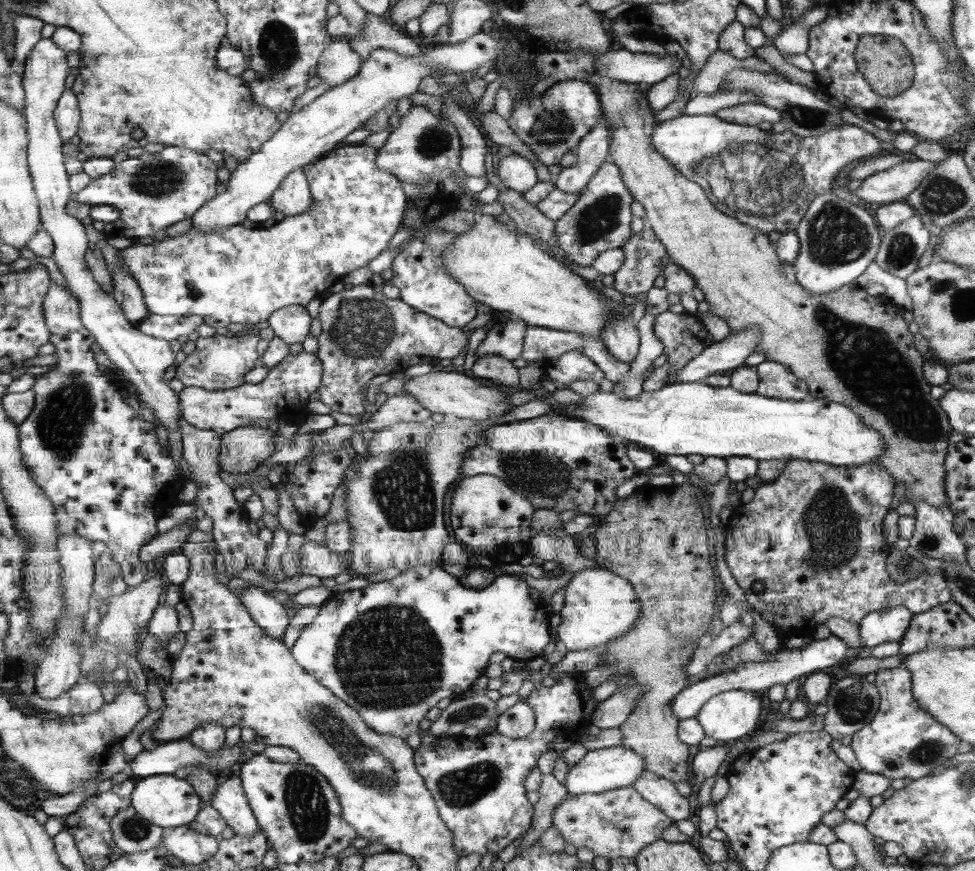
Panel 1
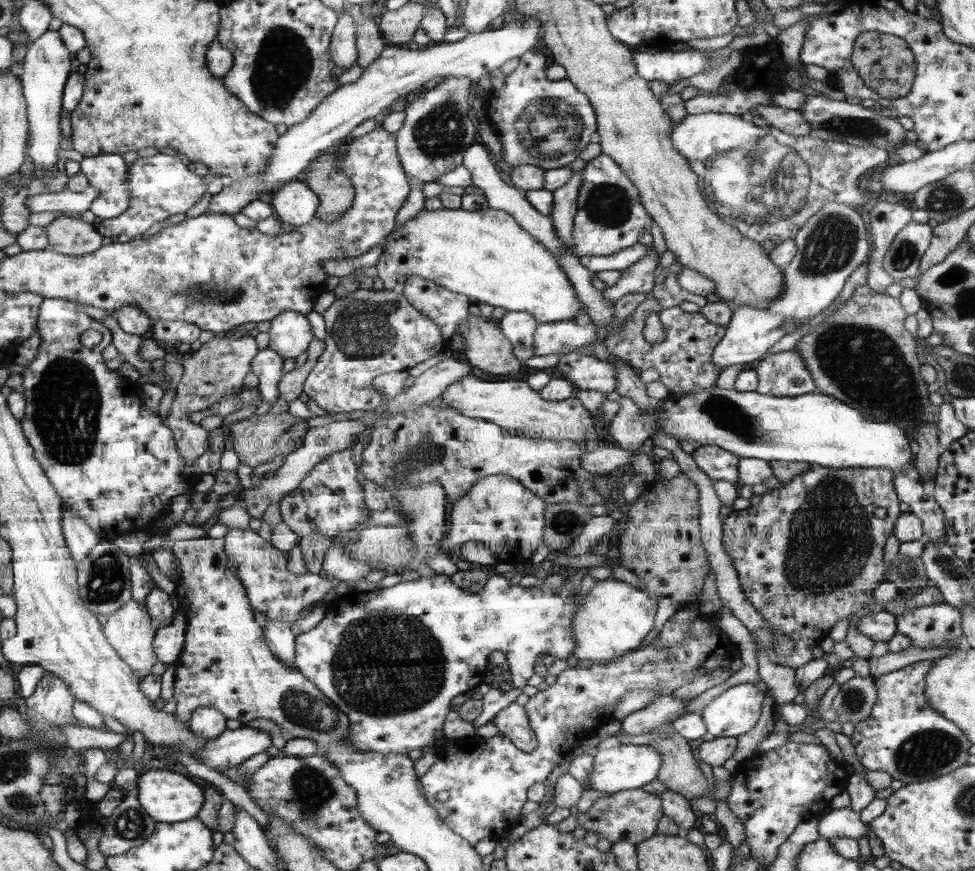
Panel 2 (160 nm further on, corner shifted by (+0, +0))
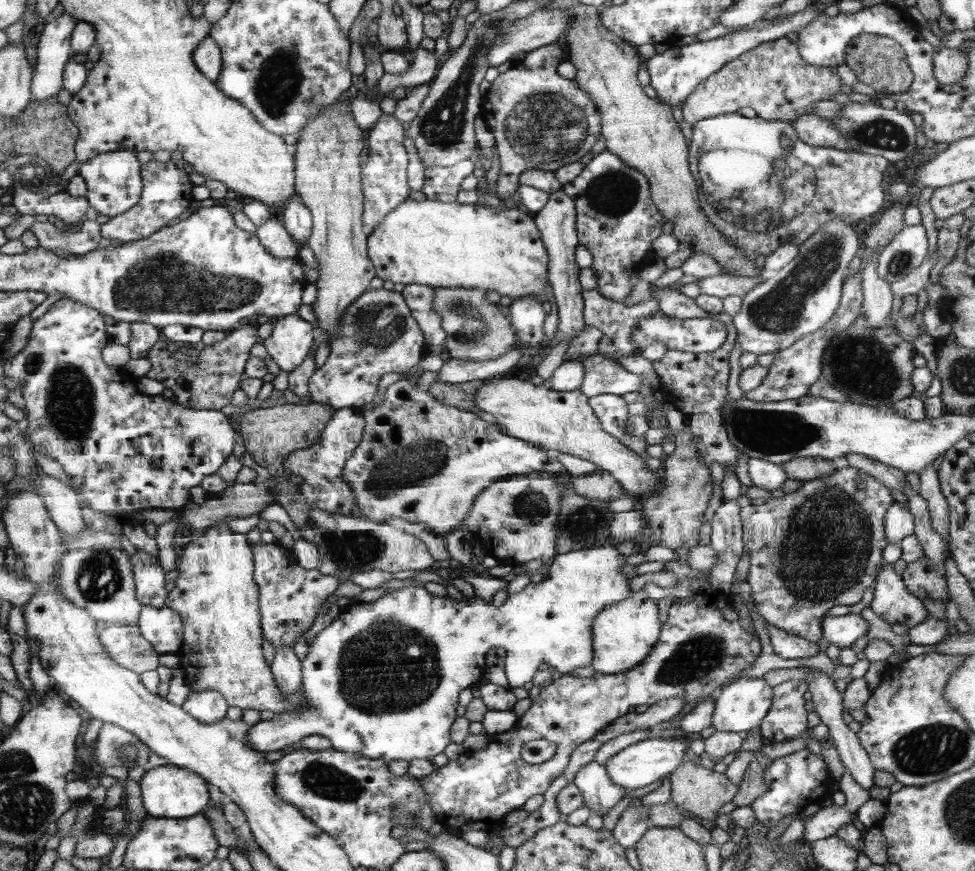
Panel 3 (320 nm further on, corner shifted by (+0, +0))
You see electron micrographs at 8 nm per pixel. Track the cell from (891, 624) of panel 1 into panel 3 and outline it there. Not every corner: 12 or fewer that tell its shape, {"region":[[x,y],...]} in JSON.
{"region":[[825,616],[828,644],[851,647],[871,623],[867,616]]}

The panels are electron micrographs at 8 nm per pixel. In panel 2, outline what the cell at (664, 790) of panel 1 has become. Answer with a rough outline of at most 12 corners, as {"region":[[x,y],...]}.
{"region":[[666,789],[659,795],[664,815],[686,836],[696,826],[696,809]]}

